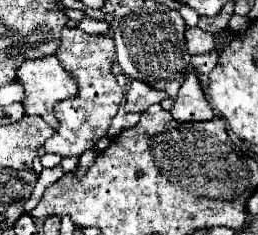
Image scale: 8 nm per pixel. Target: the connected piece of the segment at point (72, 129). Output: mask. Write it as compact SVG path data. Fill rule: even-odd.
M65 27L61 31L61 47L55 55L61 59L63 67L77 79L79 93L73 99L65 99L57 105L55 113L61 127L55 131L51 139L45 141L43 147L47 153L57 153L61 157L81 157L83 151L95 149L97 141L107 135L109 123L125 97L123 87L119 87L115 75L111 73L111 65L115 61L113 39L105 35L85 35L85 31ZM79 67L83 67L81 73Z

